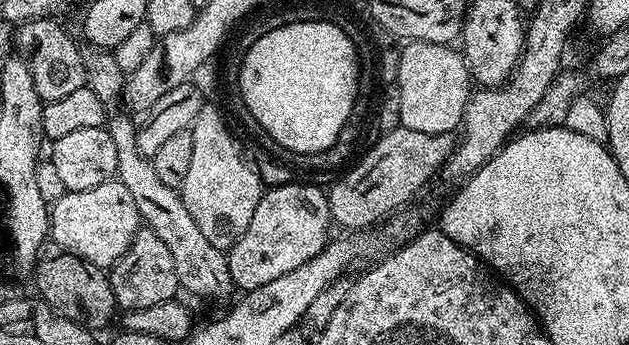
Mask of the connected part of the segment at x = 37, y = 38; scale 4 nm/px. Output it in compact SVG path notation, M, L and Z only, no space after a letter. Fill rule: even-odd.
M53 17L36 19L30 23L22 23L16 28L20 58L24 59L31 69L31 81L35 81L35 89L39 89L42 101L67 97L67 93L86 86L81 47L56 23L57 21Z

